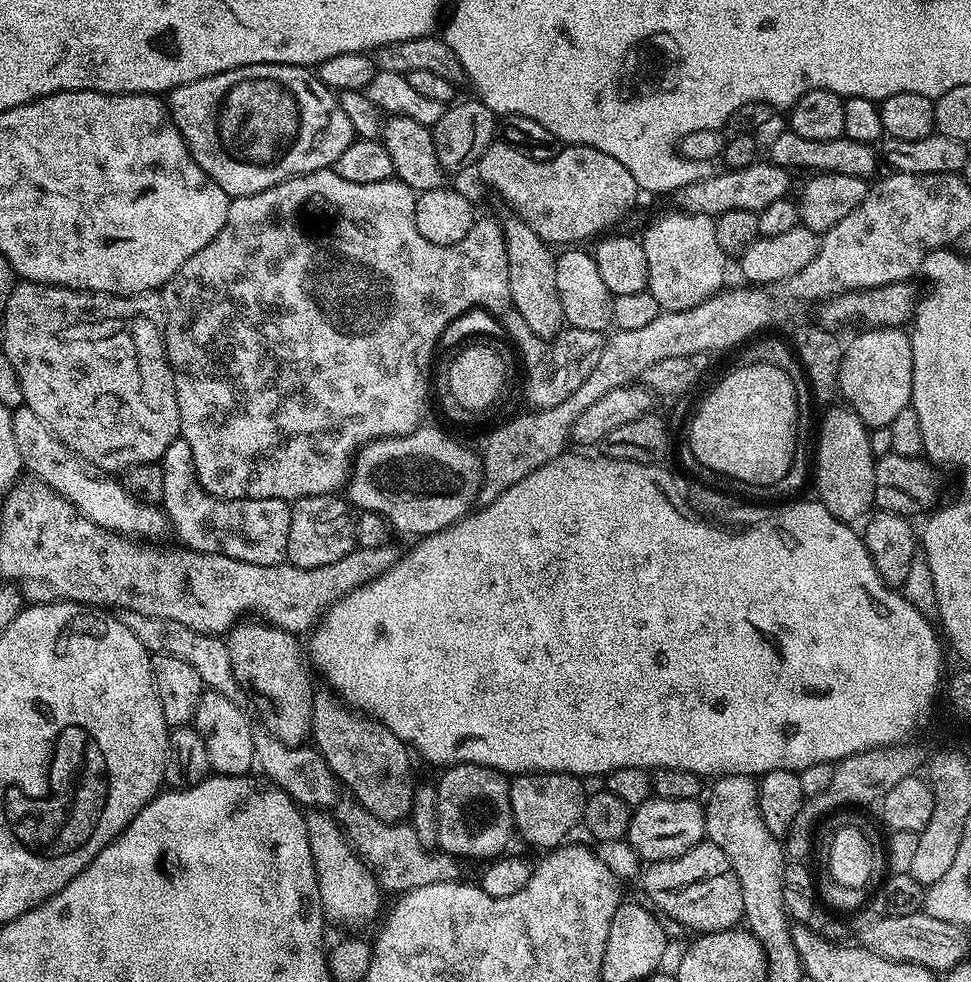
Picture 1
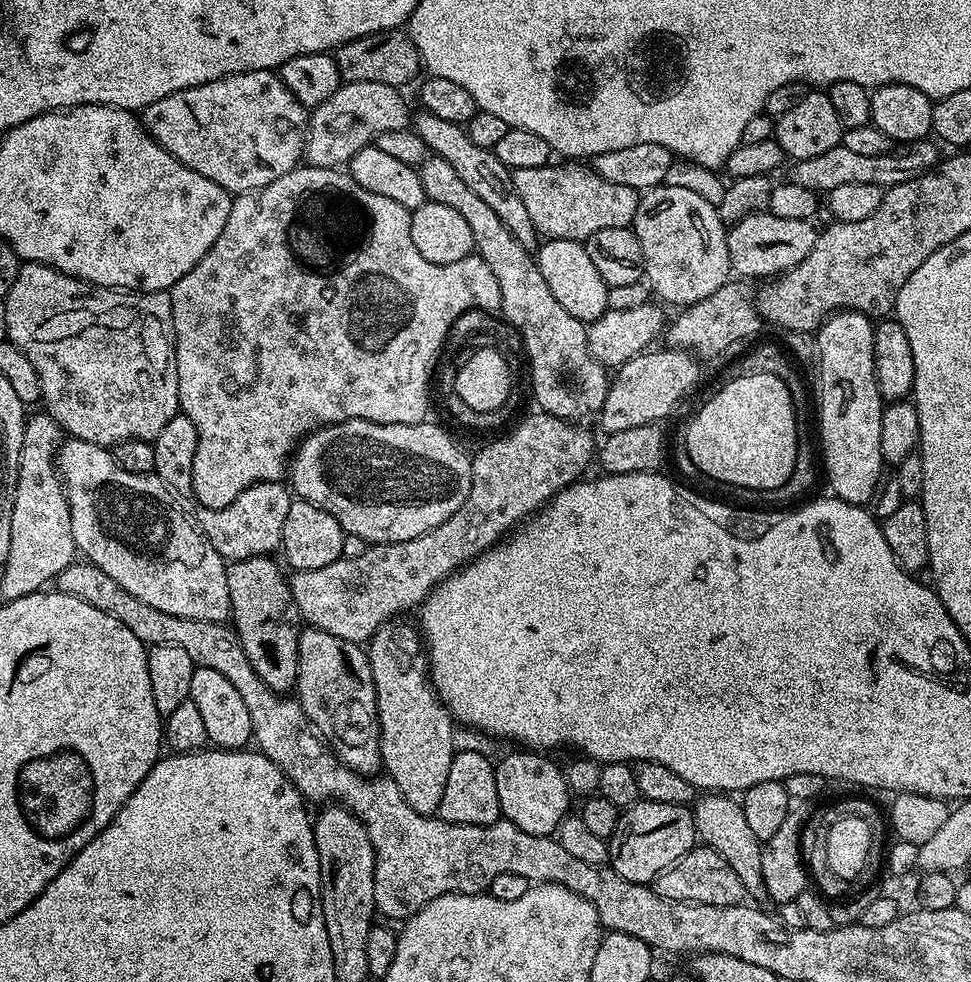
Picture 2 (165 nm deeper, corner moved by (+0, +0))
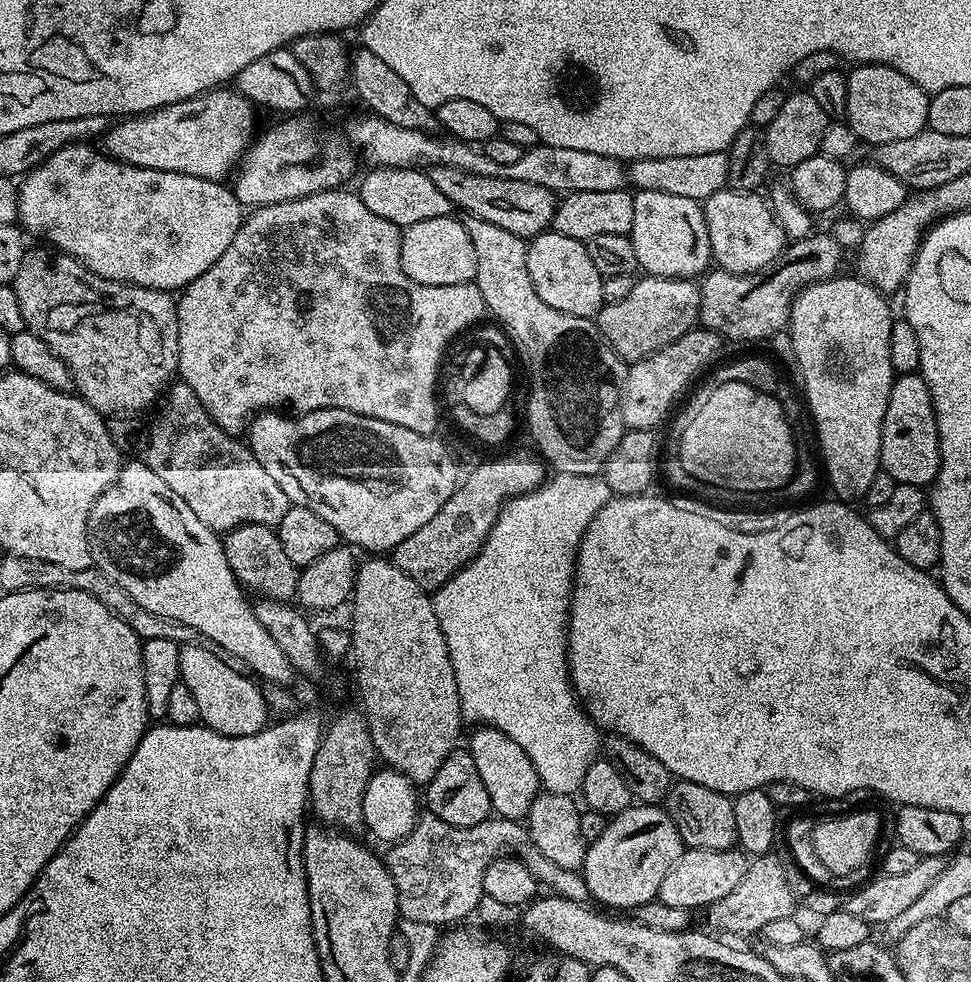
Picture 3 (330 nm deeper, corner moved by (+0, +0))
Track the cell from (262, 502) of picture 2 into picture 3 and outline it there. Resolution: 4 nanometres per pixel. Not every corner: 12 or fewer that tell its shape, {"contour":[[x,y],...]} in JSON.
{"contour":[[173,383],[147,466],[207,528],[290,507],[243,439]]}

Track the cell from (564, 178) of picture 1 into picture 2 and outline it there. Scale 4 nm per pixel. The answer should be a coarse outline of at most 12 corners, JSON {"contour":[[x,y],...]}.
{"contour":[[584,162],[511,169],[537,233],[629,227],[641,193]]}

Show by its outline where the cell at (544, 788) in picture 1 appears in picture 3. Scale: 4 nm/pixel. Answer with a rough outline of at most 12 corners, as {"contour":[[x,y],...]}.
{"contour":[[480,726],[466,740],[501,820],[542,791],[526,750]]}

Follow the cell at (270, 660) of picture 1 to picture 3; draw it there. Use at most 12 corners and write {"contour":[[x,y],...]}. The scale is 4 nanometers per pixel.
{"contour":[[243,524],[222,543],[249,593],[291,601],[298,569],[280,533]]}

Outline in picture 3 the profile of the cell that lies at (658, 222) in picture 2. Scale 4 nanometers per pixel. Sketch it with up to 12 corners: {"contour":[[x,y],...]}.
{"contour":[[637,191],[630,237],[649,276],[713,263],[698,200]]}

